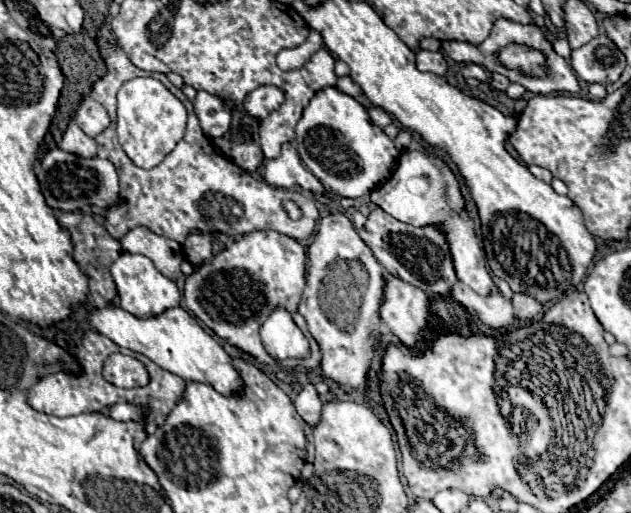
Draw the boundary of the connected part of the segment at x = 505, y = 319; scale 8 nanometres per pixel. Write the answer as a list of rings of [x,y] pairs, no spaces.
[[[460,280],[452,286],[452,298],[460,302],[470,312],[476,312],[484,324],[494,330],[510,328],[514,322],[512,302],[504,298],[500,290],[490,292],[490,296],[478,296],[470,286],[462,284]]]

